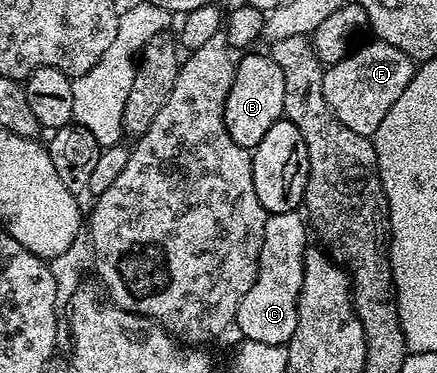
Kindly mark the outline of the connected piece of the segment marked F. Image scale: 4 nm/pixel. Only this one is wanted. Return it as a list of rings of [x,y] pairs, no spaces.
[[[374,38],[368,40],[368,44],[360,43],[348,56],[341,58],[341,62],[330,65],[324,71],[323,93],[335,117],[345,122],[349,130],[374,137],[377,126],[381,126],[385,114],[389,114],[393,102],[401,98],[405,86],[409,86],[415,76],[417,64],[397,50],[397,46],[389,46],[389,42]]]

